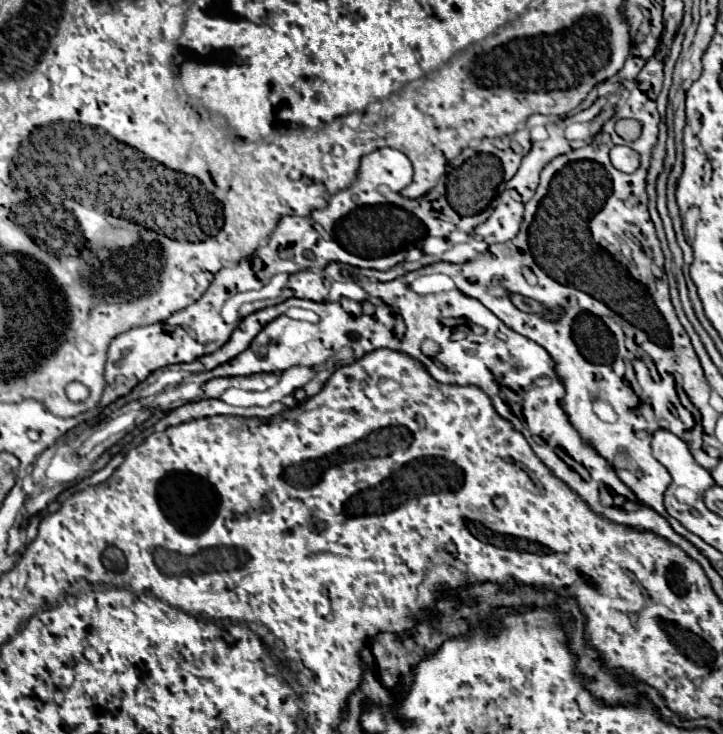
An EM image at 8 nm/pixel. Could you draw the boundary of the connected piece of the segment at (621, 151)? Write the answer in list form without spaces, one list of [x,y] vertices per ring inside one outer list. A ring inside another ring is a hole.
[[[618,145],[610,151],[610,161],[612,165],[622,171],[622,173],[634,173],[640,165],[640,157],[634,149],[630,149],[628,145]]]

